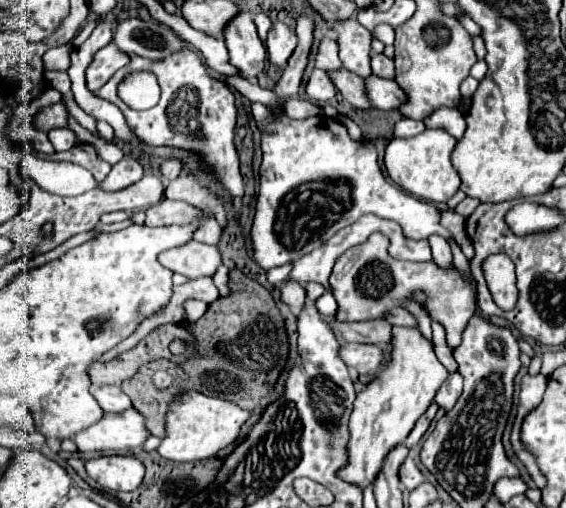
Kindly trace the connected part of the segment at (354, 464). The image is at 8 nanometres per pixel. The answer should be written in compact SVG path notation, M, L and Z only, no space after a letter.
M396 326L392 336L392 360L372 382L366 384L362 392L358 392L348 424L348 462L340 468L340 480L356 484L360 490L374 484L388 452L408 438L416 420L434 400L440 384L444 384L450 376L450 372L436 358L432 342L426 340L418 328Z

